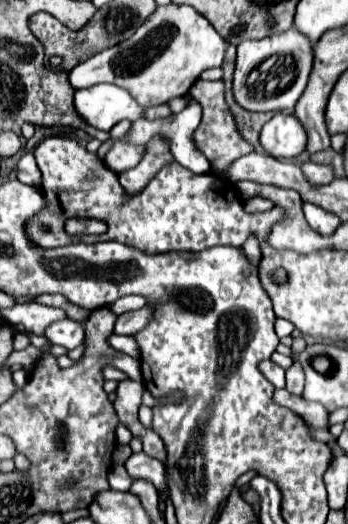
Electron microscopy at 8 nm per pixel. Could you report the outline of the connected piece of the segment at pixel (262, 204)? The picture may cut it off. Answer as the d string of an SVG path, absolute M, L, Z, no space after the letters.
M255 196L255 198L245 200L245 210L247 212L265 212L265 210L271 210L271 208L273 208L271 200L265 200L261 196Z

